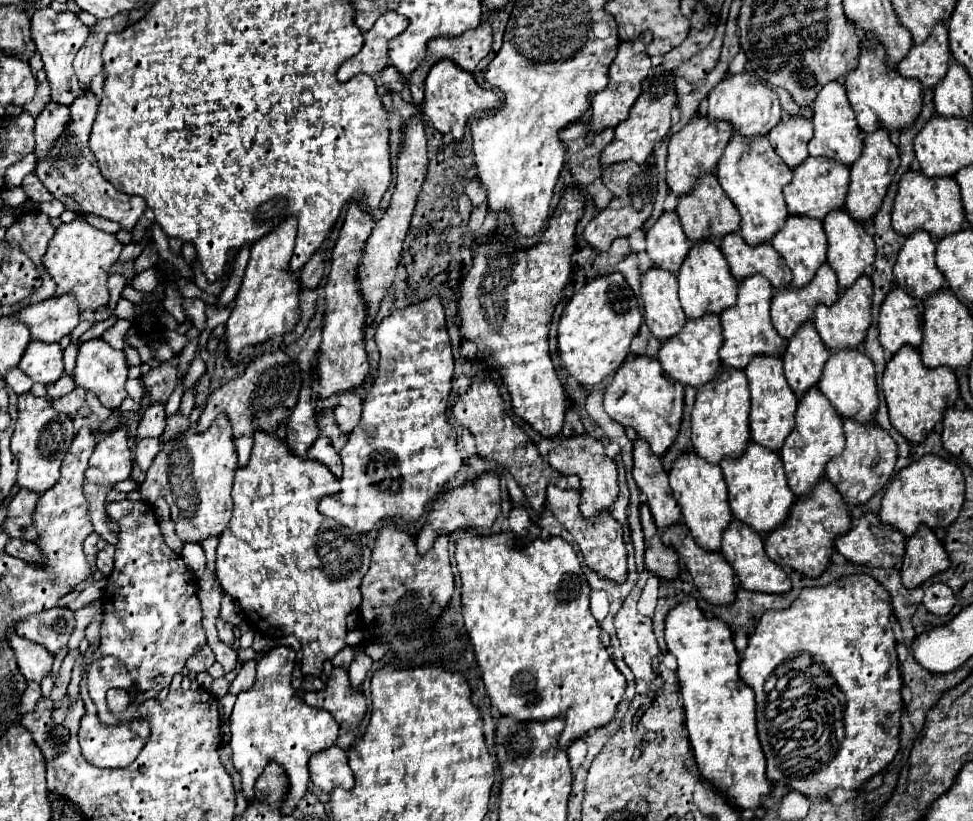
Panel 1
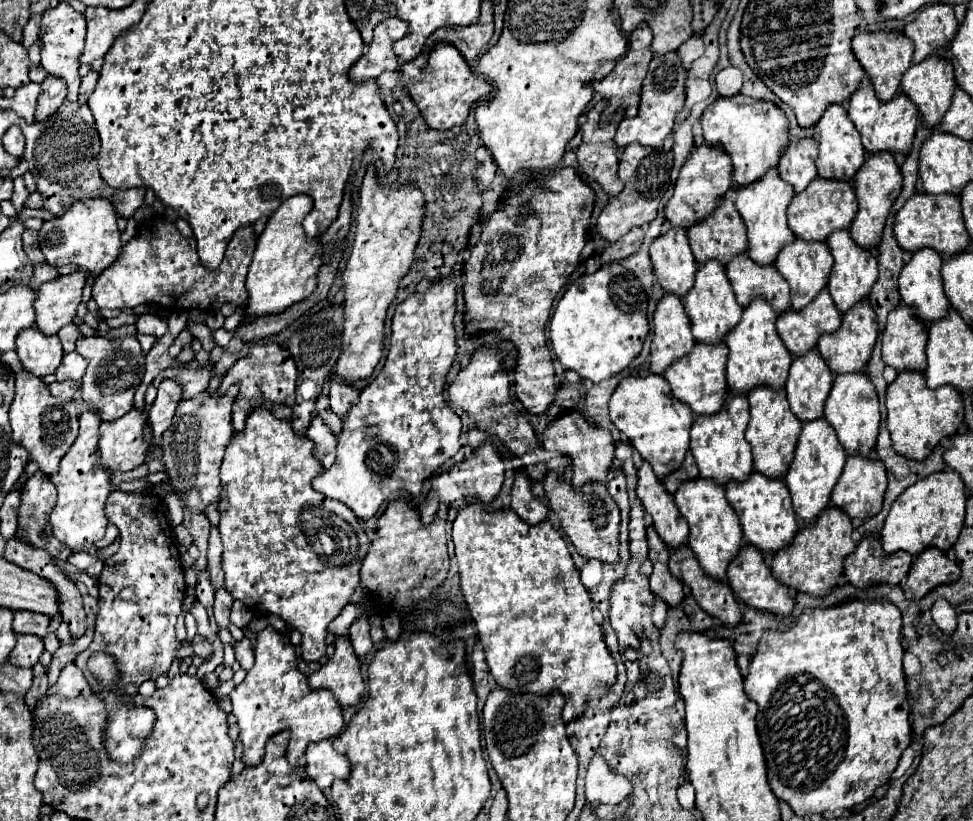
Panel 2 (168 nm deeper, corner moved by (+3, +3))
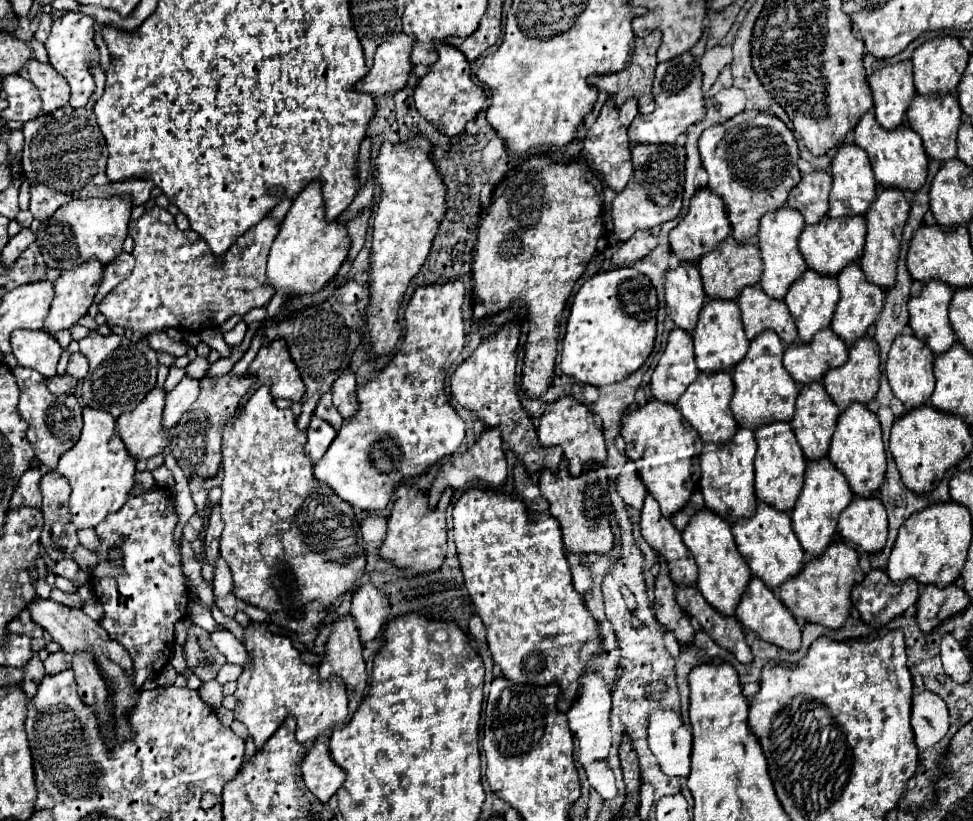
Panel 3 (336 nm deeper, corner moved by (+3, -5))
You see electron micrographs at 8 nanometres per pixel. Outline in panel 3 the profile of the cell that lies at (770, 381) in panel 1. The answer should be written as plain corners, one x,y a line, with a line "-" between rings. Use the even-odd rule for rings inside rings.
770,422
762,424
762,428
754,430
758,452
754,460
756,468
756,498
762,502
772,504
778,510
790,510
800,494
802,482
804,482
804,468
806,468
806,456
802,454
802,448
790,428
788,422

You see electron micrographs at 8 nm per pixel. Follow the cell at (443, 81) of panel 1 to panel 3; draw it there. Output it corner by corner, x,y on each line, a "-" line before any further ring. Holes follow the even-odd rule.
440,42
436,46
436,52
438,52
438,60
430,66
430,72
420,78
414,90
414,100
420,116
424,116
440,134
456,136
464,132
466,122
474,120
476,114
482,110
486,102
486,94
478,84
472,82
468,60
460,50

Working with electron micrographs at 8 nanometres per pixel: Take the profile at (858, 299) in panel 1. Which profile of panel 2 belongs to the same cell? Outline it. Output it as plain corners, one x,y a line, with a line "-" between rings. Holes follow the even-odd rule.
862,300
862,304
856,304
850,312
846,312
842,316
842,326
838,332
834,332
832,336
822,336
818,342
818,352
824,358
824,362
828,364
828,368
834,374
846,374
846,372
864,372
874,344
878,338
878,322
876,322
876,314
872,312
872,306

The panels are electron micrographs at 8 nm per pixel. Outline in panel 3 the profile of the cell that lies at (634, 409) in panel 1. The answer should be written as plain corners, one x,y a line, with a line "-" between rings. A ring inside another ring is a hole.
652,398
644,406
624,412
620,434
626,442
626,456
636,462
644,486
658,500
664,516
672,516
688,502
690,492
698,484
696,480
700,480
696,458
702,452
704,442
698,432
684,420
684,416
680,416
680,410
676,410
674,404

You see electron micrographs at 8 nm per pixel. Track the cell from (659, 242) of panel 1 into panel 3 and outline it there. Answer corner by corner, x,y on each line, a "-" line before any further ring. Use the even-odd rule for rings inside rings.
680,262
680,266
670,268
664,274
664,290
670,318
678,328
692,332
706,300
698,266

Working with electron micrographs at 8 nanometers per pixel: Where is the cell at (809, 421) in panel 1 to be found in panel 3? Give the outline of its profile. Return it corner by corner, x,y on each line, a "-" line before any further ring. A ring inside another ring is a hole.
822,456
820,460
808,460
804,472
804,486
790,516
792,516
792,528
800,544
810,556
818,556
834,540
838,516
850,504
852,498
854,492
850,490
844,472
840,472
826,456

